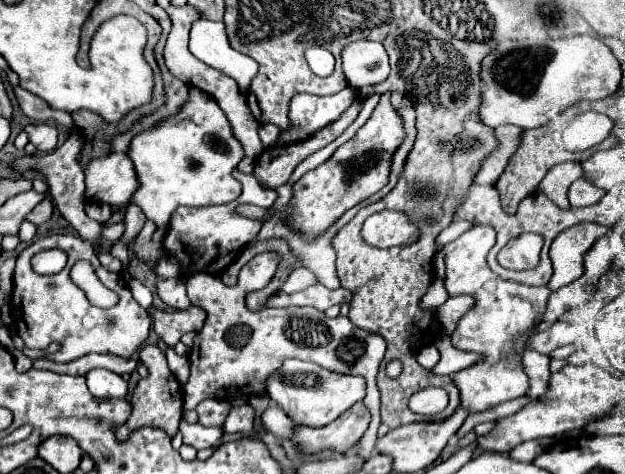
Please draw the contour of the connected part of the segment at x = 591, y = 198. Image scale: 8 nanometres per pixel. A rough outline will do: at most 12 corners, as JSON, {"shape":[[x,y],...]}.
{"shape":[[578,179],[568,189],[572,207],[588,207],[604,191]]}

